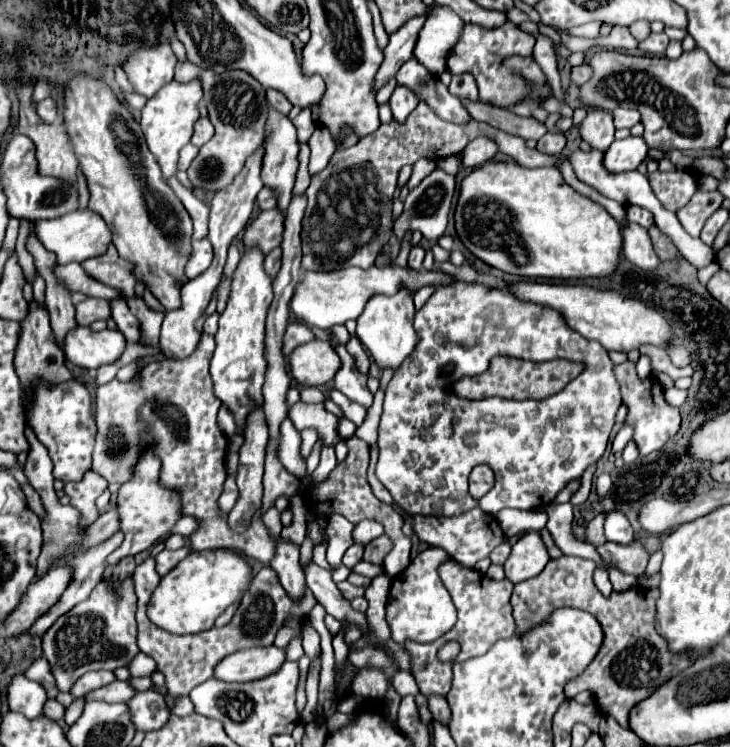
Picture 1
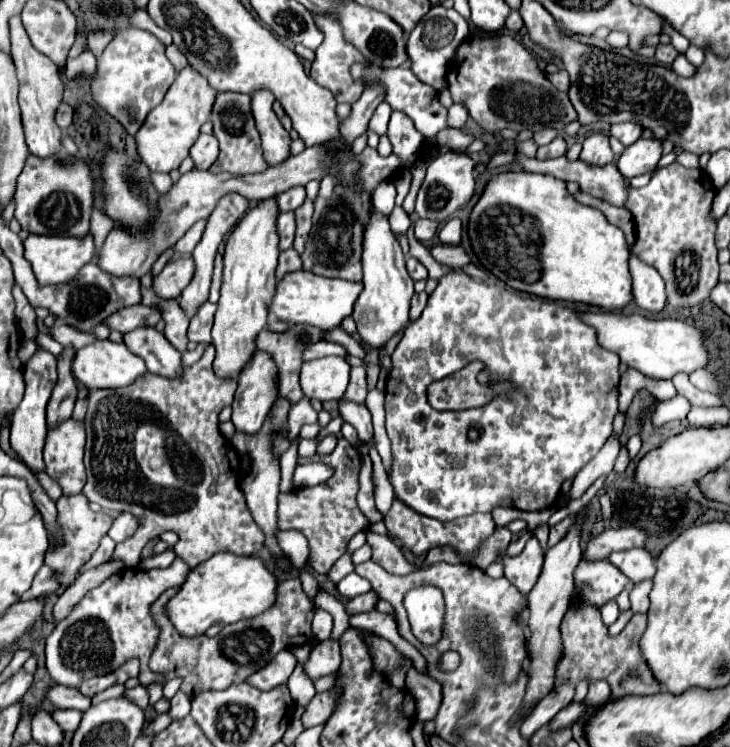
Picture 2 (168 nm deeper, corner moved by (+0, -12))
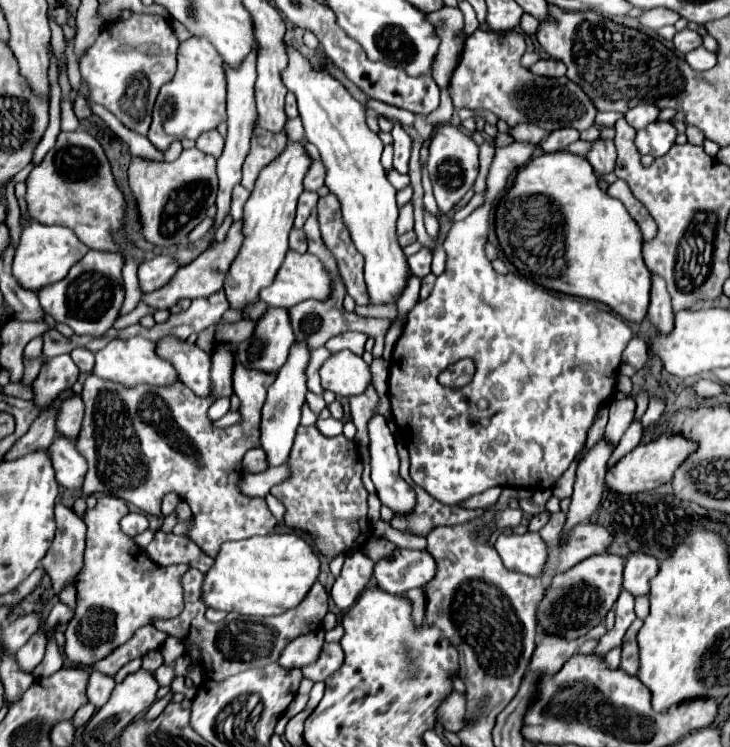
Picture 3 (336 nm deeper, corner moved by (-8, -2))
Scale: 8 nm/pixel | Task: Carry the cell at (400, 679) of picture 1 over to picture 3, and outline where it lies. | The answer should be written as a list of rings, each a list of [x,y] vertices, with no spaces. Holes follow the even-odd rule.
[[[408,590],[404,594],[400,594],[402,598],[406,598],[412,604],[412,622],[416,628],[420,628],[424,624],[424,594],[422,590]]]

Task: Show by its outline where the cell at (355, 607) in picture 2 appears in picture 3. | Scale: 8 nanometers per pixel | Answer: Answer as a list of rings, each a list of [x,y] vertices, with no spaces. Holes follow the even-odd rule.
[[[396,550],[392,560],[380,560],[374,568],[376,586],[388,594],[422,588],[436,574],[434,558],[426,550]]]

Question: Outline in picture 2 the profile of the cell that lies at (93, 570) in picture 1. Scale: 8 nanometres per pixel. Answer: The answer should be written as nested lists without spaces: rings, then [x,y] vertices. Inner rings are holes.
[[[208,346],[204,356],[184,370],[184,380],[166,380],[148,372],[128,388],[88,390],[88,412],[84,418],[86,484],[82,494],[88,502],[102,508],[142,516],[138,532],[120,542],[112,558],[124,562],[128,568],[136,568],[144,544],[166,530],[174,530],[180,536],[174,552],[180,558],[188,558],[190,568],[196,568],[216,552],[254,556],[264,546],[264,532],[260,532],[260,526],[252,520],[252,514],[244,504],[244,494],[240,492],[240,454],[218,430],[218,414],[224,406],[232,404],[236,380],[218,378],[212,370],[212,360],[214,348]]]

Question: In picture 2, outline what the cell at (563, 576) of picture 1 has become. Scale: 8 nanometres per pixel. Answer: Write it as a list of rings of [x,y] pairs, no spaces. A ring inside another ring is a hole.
[[[572,598],[572,608],[566,612],[560,628],[564,640],[564,658],[560,660],[556,670],[556,684],[564,680],[572,680],[574,684],[578,684],[584,676],[588,676],[592,682],[598,678],[608,680],[612,696],[616,698],[626,694],[646,696],[660,692],[660,684],[654,680],[638,648],[638,640],[646,628],[646,614],[634,614],[626,628],[612,638],[608,636],[608,628],[600,618],[600,610],[586,604],[576,604],[576,600]]]

